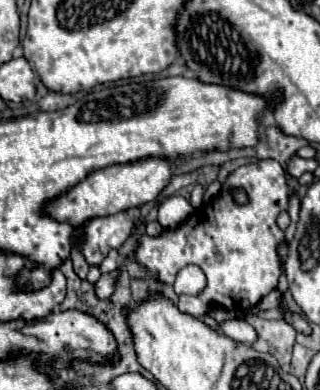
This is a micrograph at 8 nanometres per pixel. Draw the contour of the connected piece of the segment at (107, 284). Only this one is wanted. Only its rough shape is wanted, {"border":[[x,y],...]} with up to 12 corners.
{"border":[[115,273],[101,275],[97,295],[107,299],[115,289]]}

